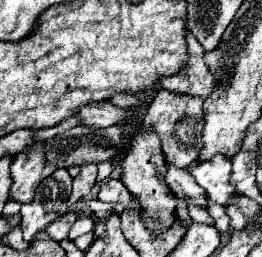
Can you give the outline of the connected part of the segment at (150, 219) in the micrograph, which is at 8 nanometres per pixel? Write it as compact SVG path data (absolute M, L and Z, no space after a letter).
M145 130L145 132L137 132L133 136L131 148L127 150L127 154L123 156L123 184L127 186L127 190L137 196L141 200L141 220L145 222L145 226L149 226L149 230L153 230L153 234L161 234L161 230L169 230L169 226L173 226L173 222L177 222L177 200L173 196L173 192L169 190L169 186L165 186L165 170L167 170L167 162L161 154L161 142L157 138L155 132Z

